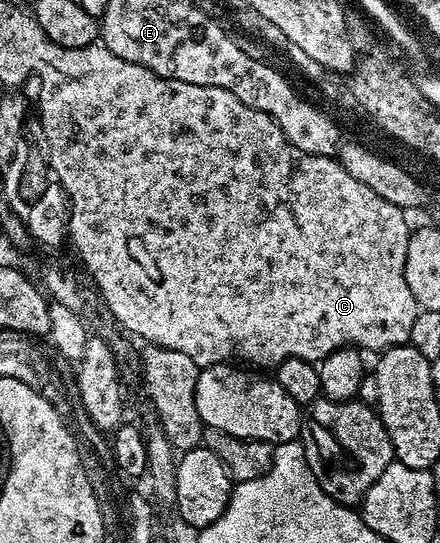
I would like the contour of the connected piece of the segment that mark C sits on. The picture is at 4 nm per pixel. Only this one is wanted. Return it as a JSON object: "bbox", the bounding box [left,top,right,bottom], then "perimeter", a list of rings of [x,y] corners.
{"bbox":[36,42,419,370],"perimeter":[[[95,42],[85,46],[70,46],[70,60],[44,60],[44,92],[36,92],[36,102],[38,102],[38,120],[41,135],[44,137],[44,147],[50,151],[50,165],[52,170],[56,170],[58,181],[62,183],[62,190],[66,193],[68,201],[68,240],[74,243],[74,248],[78,251],[78,256],[82,259],[82,264],[86,267],[88,275],[94,279],[94,284],[98,287],[98,292],[102,295],[102,300],[106,303],[106,308],[131,332],[134,336],[139,336],[142,342],[146,344],[157,344],[159,348],[176,350],[192,362],[199,366],[209,366],[212,364],[228,364],[243,360],[243,365],[254,366],[250,364],[259,364],[267,370],[273,369],[280,362],[288,358],[300,358],[317,362],[323,360],[328,354],[332,354],[338,348],[353,346],[359,350],[365,350],[367,353],[381,354],[387,348],[394,348],[397,344],[404,344],[409,341],[412,334],[412,322],[416,322],[419,314],[418,300],[412,294],[410,283],[406,277],[406,259],[410,253],[408,242],[412,231],[411,221],[404,211],[397,208],[392,202],[380,198],[376,190],[364,186],[357,178],[352,178],[348,170],[334,158],[328,156],[317,156],[308,154],[288,142],[288,138],[276,126],[276,122],[268,114],[260,110],[252,110],[252,106],[244,106],[236,94],[228,90],[220,90],[216,86],[192,86],[192,82],[180,82],[172,78],[164,78],[136,62],[128,62],[124,58],[116,58],[112,50],[108,50],[101,43]]]}

